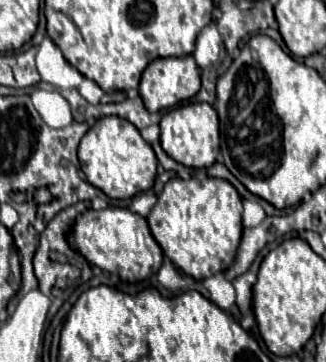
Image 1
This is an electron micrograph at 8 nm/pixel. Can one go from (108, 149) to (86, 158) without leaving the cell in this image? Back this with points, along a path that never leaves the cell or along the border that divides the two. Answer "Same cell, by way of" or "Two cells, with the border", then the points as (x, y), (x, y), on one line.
Same cell, by way of (85, 149)

